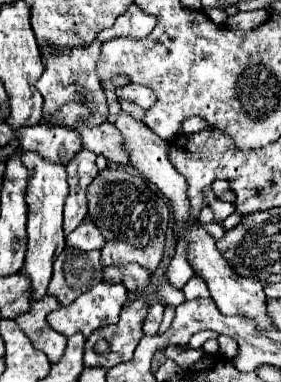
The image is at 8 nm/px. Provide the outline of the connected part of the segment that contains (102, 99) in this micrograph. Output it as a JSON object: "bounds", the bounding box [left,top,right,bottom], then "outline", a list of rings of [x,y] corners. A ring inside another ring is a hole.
{"bounds":[36,40,108,126],"outline":[[[94,40],[92,44],[82,46],[82,48],[72,48],[72,50],[66,50],[66,48],[64,50],[54,50],[54,48],[50,48],[50,54],[44,52],[46,70],[38,78],[36,88],[44,96],[44,116],[46,118],[52,118],[64,104],[78,102],[78,104],[82,104],[90,110],[90,116],[82,120],[84,124],[98,126],[98,124],[106,122],[106,116],[108,116],[106,96],[104,96],[104,90],[102,90],[102,86],[98,84],[98,78],[96,78],[96,60],[98,60],[98,56],[100,56],[100,42],[98,40]],[[88,96],[90,96],[90,104],[86,104]]]}

